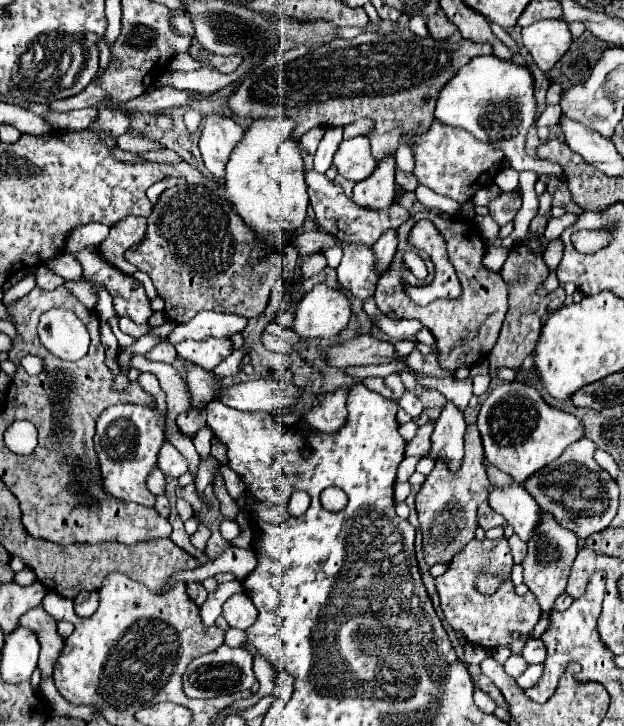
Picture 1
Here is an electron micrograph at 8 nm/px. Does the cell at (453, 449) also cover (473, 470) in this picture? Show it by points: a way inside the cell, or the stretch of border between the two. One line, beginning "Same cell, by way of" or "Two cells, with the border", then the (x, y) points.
Two cells, with the border (435, 461), (444, 460), (448, 471), (458, 472), (460, 470), (460, 465), (465, 455), (464, 437), (466, 425)

